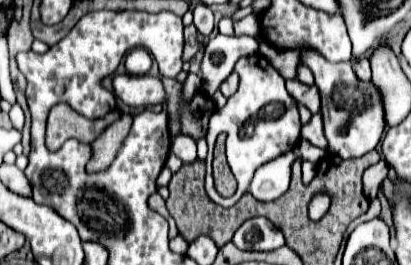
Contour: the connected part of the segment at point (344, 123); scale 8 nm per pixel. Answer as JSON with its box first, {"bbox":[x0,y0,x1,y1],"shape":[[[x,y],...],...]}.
{"bbox":[301,51,385,159],"shape":[[[305,51],[301,57],[305,65],[315,75],[315,85],[321,93],[321,117],[323,117],[323,133],[329,145],[329,153],[335,153],[343,159],[361,157],[375,149],[379,143],[383,131],[385,131],[385,119],[383,119],[383,105],[377,89],[373,83],[363,83],[355,77],[351,63],[329,63],[315,51]]]}

